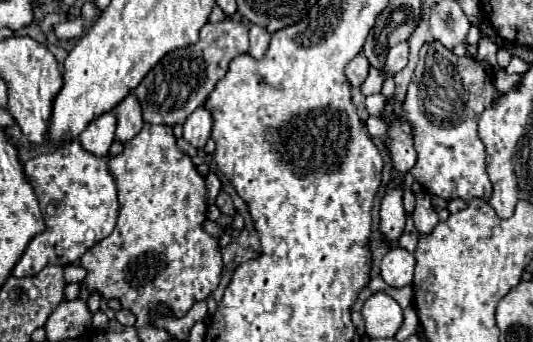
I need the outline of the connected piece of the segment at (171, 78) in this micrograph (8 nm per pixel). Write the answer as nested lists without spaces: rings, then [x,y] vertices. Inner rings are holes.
[[[223,20],[219,24],[205,24],[201,28],[201,36],[197,44],[179,48],[169,52],[133,90],[141,102],[143,118],[151,124],[183,124],[189,114],[193,114],[207,96],[213,92],[215,84],[227,74],[233,58],[247,54],[249,38],[247,30],[241,22]]]

